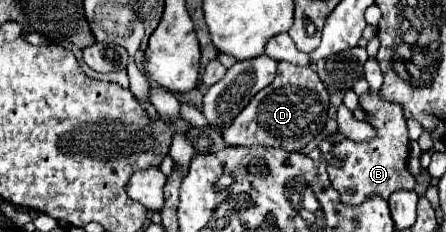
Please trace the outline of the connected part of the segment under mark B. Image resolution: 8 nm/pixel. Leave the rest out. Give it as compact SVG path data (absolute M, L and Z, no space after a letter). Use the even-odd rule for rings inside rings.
M367 92L359 96L359 108L365 110L365 122L371 124L377 134L371 140L355 142L343 140L331 148L331 156L339 160L333 164L327 160L327 174L333 188L341 194L343 204L361 204L371 196L381 196L389 200L395 190L415 190L415 176L407 170L409 160L409 138L407 138L407 120L399 104L387 102L379 92ZM349 190L355 190L353 194Z

